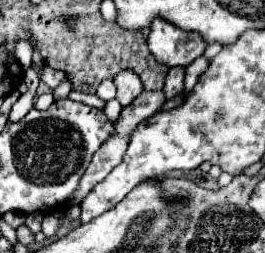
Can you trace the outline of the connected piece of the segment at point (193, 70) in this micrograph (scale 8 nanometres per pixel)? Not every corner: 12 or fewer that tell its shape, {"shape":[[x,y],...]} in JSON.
{"shape":[[205,56],[197,58],[185,70],[185,88],[181,94],[193,90],[201,72],[209,68]]}

